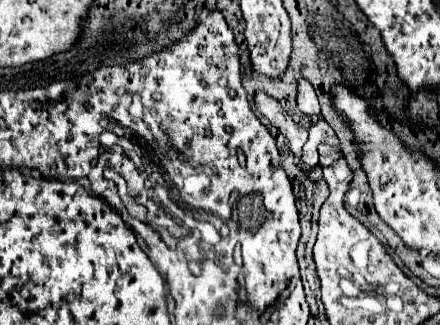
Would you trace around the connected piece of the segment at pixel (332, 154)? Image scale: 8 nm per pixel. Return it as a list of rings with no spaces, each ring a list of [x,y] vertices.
[[[320,144],[318,152],[320,152],[320,166],[330,166],[336,160],[342,158],[342,150],[334,148],[334,146],[328,146],[328,144]]]

